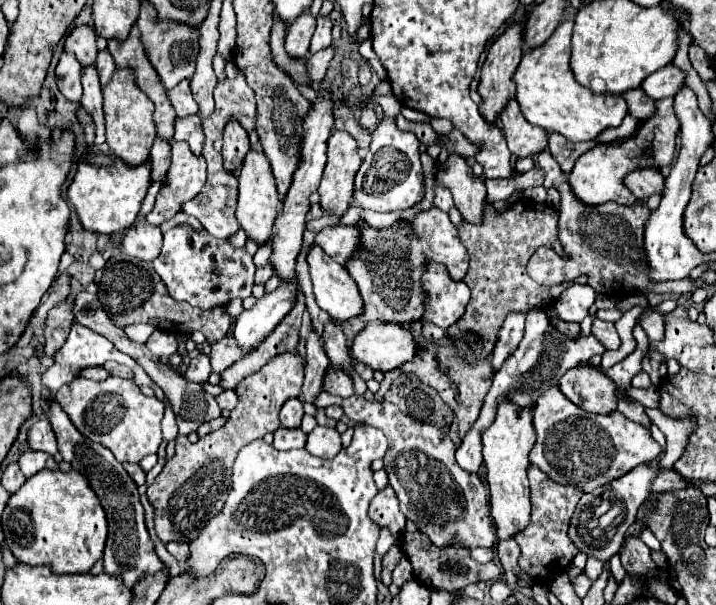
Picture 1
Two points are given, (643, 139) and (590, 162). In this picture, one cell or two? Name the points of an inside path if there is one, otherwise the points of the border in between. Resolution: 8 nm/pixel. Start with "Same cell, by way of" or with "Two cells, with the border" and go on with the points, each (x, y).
Same cell, by way of (628, 152)

